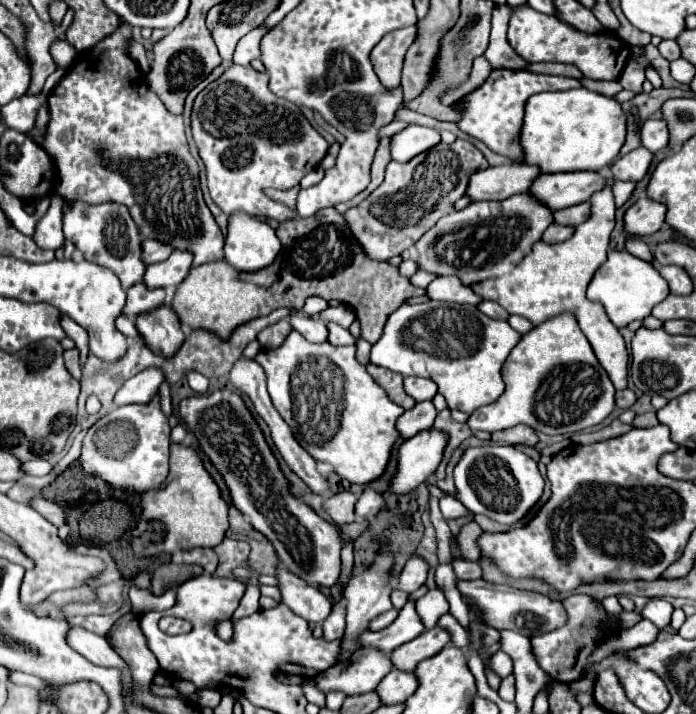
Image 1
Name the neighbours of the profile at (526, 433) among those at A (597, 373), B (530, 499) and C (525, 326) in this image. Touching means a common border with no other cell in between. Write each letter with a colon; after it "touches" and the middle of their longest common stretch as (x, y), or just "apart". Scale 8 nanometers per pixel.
A: touches (515, 426)
B: touches (502, 443)
C: apart

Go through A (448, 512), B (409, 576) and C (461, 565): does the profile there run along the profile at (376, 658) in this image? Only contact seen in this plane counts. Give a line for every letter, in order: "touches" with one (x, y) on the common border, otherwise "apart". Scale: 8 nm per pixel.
A: apart
B: apart
C: apart

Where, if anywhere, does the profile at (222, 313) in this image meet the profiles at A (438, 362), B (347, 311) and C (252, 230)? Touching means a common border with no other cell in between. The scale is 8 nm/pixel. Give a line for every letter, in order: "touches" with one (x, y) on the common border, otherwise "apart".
A: touches (386, 323)
B: touches (352, 308)
C: touches (259, 268)

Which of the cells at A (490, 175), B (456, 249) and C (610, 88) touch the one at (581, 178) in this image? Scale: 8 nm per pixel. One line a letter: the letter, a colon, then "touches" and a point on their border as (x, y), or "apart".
A: touches (534, 181)
B: touches (541, 201)
C: apart

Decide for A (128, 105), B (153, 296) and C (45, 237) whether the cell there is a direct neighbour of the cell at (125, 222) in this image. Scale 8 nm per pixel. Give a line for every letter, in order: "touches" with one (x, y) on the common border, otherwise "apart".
A: touches (115, 201)
B: touches (134, 284)
C: touches (61, 220)

